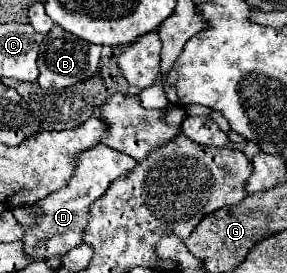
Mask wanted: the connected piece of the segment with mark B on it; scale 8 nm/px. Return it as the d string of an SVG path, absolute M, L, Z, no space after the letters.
M55 25L43 39L41 49L39 49L39 85L43 89L65 89L69 85L77 85L81 81L87 81L89 77L93 77L95 73L99 73L101 69L101 45L93 45L87 43L67 31L63 31L59 25Z

